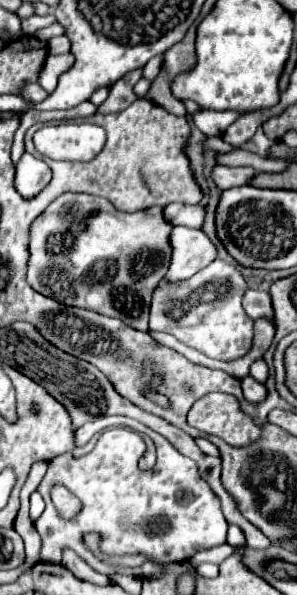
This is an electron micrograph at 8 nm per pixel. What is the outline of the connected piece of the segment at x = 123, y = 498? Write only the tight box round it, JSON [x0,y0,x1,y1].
[35,417,227,579]

